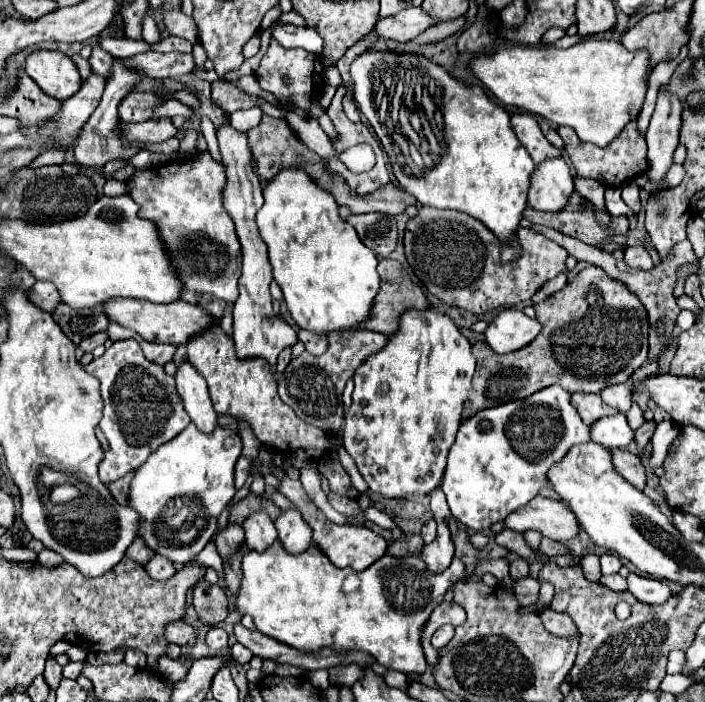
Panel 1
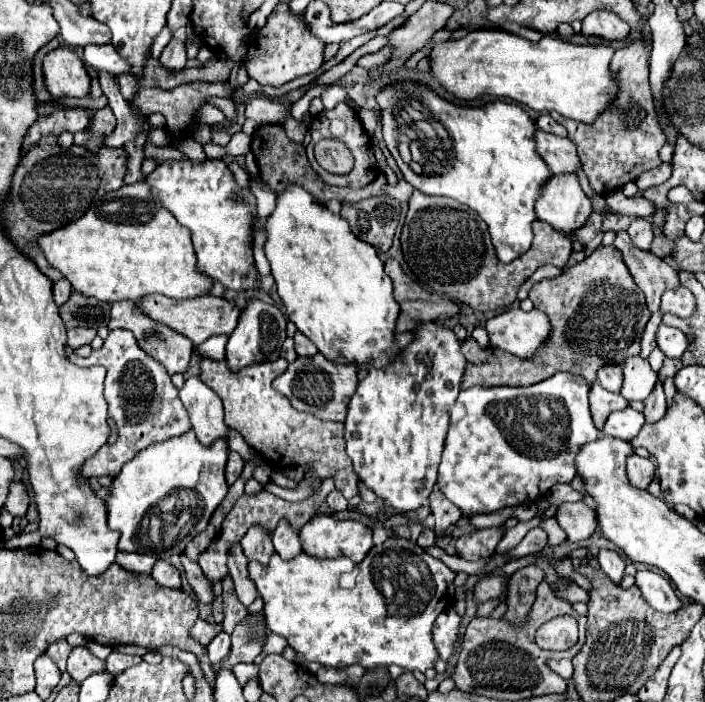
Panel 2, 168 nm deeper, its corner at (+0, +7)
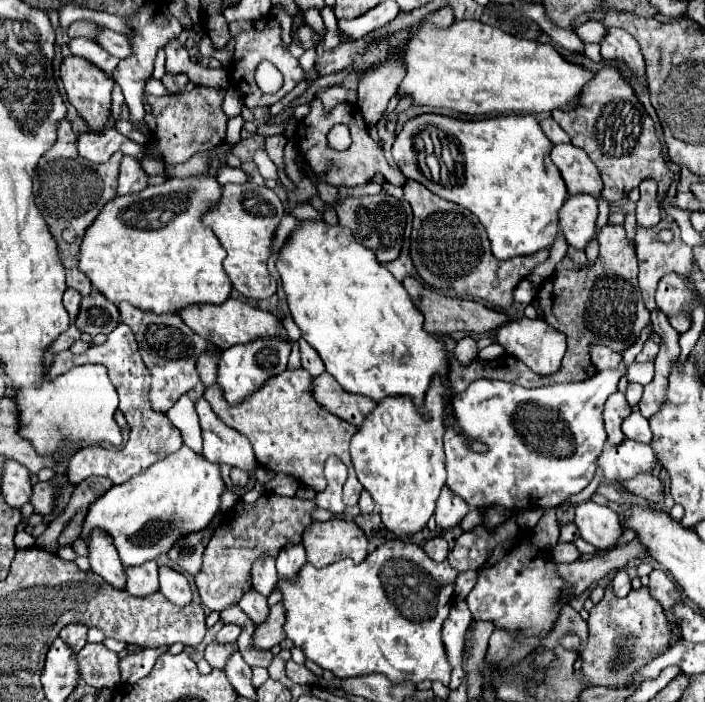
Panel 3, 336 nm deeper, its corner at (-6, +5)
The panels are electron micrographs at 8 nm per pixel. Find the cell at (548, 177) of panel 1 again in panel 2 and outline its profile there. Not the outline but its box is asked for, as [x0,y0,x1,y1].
[535,174,593,234]

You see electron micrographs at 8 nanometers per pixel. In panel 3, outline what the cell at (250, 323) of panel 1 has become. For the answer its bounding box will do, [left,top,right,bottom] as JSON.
[217,336,291,404]

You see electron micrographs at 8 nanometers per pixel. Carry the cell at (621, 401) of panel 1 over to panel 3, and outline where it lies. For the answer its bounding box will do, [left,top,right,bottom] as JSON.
[591,346,621,370]

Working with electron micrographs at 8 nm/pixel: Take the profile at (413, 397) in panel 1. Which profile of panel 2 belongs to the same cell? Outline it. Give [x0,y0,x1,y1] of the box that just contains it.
[345,324,465,512]

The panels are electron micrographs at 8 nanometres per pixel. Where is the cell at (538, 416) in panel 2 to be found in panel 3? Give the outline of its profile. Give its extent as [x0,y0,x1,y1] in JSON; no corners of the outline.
[443,362,625,512]

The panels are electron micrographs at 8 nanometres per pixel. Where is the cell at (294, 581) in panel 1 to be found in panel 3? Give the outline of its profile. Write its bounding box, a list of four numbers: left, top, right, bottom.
[277,540,459,684]

